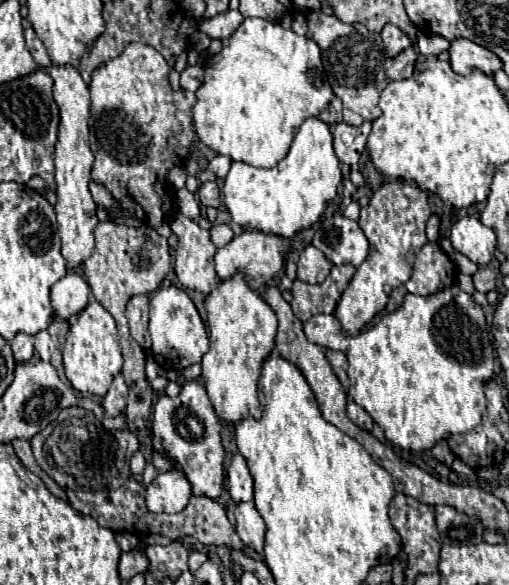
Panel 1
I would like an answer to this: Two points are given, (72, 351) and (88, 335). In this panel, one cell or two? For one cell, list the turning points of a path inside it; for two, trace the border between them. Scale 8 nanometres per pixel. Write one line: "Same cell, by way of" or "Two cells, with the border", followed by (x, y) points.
Same cell, by way of (73, 351), (79, 338)

